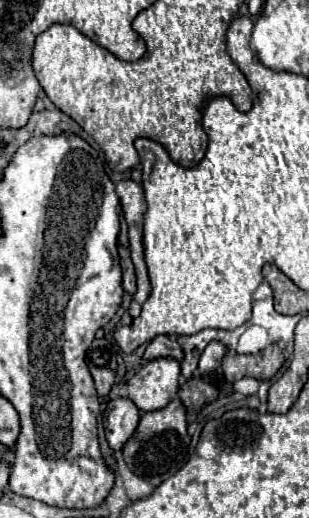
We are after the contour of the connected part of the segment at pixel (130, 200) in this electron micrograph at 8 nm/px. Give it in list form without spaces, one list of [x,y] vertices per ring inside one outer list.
[[[131,179],[129,181],[119,181],[115,191],[117,191],[121,207],[123,207],[123,217],[129,225],[129,251],[131,251],[131,259],[133,259],[135,273],[137,273],[137,293],[133,295],[129,313],[131,313],[133,319],[137,319],[145,299],[151,293],[151,283],[149,283],[149,277],[147,277],[147,265],[145,265],[145,259],[143,259],[145,197],[143,197],[141,185],[131,181]]]

